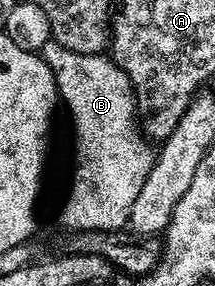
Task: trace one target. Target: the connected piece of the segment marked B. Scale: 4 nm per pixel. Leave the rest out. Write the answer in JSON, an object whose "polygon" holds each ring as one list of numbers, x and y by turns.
{"polygon":[[56,44,50,47,43,57,57,78,60,101,69,109,77,133,73,183,61,210,61,222,69,232,117,230,128,223,131,204,135,204,155,157,154,147,141,142,143,131,129,74,101,54,71,52]]}

